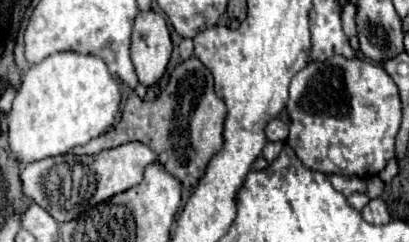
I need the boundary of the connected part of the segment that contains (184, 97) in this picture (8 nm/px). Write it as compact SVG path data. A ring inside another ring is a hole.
M192 56L176 66L176 70L170 74L168 86L154 102L144 102L136 94L132 94L116 128L90 140L84 146L72 148L70 154L98 154L102 150L136 140L158 152L162 166L186 188L192 188L204 174L208 160L222 148L224 118L226 106L224 100L214 92L212 72L196 56Z

